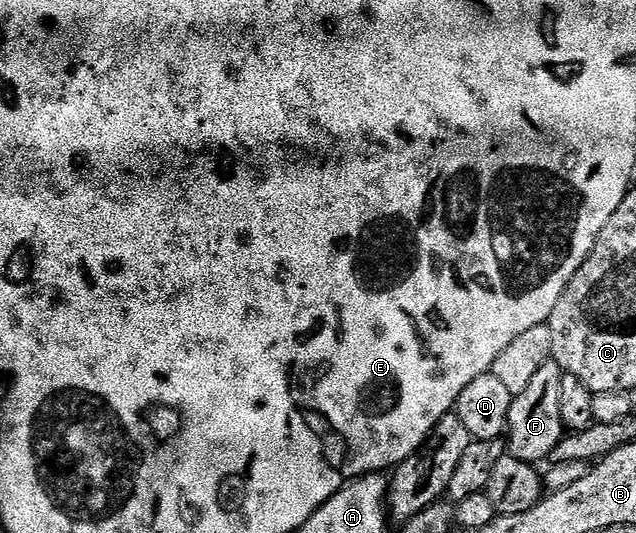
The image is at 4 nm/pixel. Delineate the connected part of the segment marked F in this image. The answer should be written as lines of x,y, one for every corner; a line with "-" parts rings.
556,362
540,365
540,370
532,377
528,389
514,396
510,406
508,451
515,459
535,465
541,464
541,459
549,460
552,449
556,449
556,445
562,440
566,431
560,407
560,393
564,390
563,374
560,365

